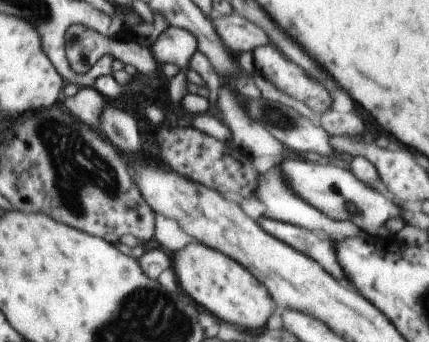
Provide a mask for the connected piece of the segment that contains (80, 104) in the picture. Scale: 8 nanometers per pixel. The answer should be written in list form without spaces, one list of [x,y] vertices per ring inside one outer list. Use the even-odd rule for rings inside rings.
[[[80,87],[78,92],[70,98],[61,96],[60,103],[68,112],[75,115],[80,123],[95,131],[102,132],[102,128],[97,126],[99,112],[104,105],[108,104],[108,100],[104,100],[92,87]]]

